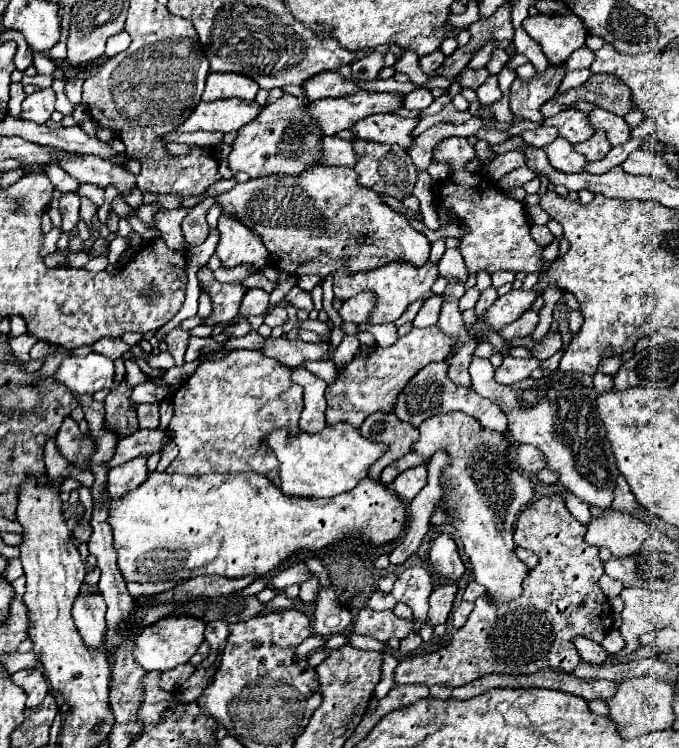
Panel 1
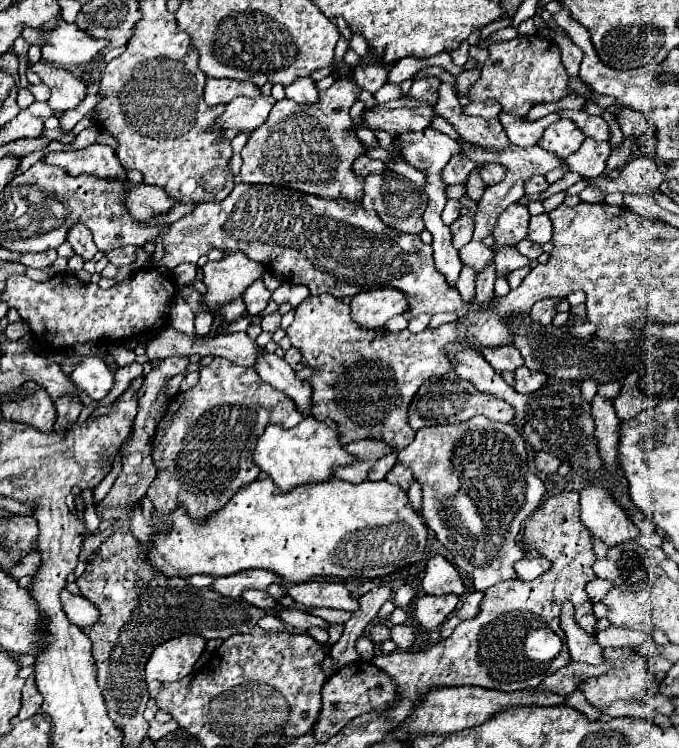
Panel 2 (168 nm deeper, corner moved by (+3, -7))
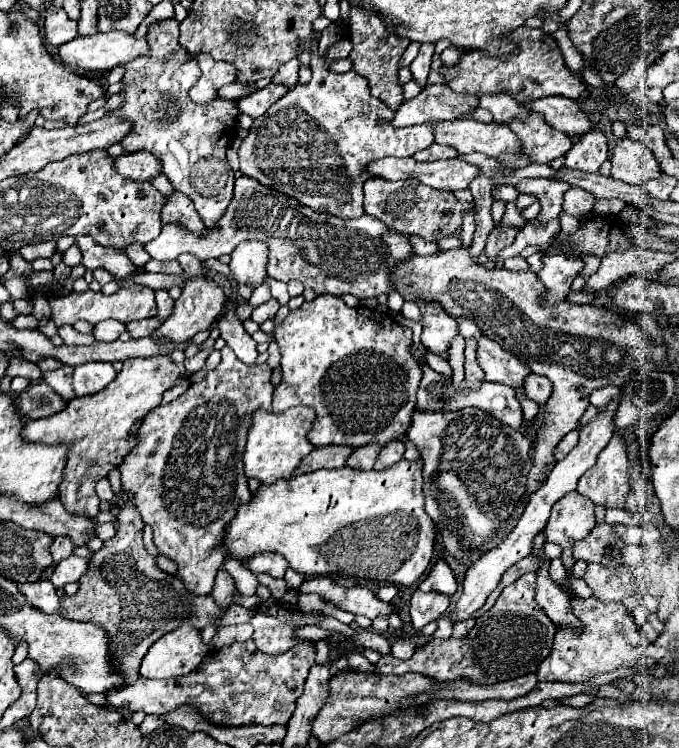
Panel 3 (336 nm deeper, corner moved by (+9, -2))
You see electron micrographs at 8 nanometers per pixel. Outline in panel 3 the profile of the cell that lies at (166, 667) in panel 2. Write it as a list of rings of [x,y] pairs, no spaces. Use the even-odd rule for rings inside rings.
[[[179,626],[177,630],[159,638],[141,662],[143,678],[171,678],[183,676],[199,666],[209,648],[203,644],[199,630],[193,626]]]

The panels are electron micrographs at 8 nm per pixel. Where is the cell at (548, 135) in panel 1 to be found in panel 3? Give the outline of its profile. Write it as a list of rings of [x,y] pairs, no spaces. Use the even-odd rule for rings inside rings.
[[[507,94],[479,98],[479,106],[489,110],[493,114],[493,120],[499,124],[509,124],[513,120],[525,120],[531,114],[531,110],[527,110],[525,106],[519,106],[513,98],[507,98]]]

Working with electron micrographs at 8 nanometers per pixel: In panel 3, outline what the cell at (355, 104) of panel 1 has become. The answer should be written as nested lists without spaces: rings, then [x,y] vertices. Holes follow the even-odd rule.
[[[431,84],[425,86],[419,96],[405,100],[395,110],[395,116],[389,120],[389,124],[401,128],[429,120],[455,120],[461,114],[477,108],[477,102],[479,100],[471,98],[471,94],[455,94],[449,86]]]

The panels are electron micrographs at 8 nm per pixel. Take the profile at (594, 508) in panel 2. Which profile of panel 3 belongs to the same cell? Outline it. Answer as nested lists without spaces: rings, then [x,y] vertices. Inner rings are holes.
[[[611,438],[605,450],[597,456],[597,462],[587,470],[577,484],[577,492],[589,498],[595,506],[625,508],[625,498],[629,492],[629,462],[625,444],[621,438]]]

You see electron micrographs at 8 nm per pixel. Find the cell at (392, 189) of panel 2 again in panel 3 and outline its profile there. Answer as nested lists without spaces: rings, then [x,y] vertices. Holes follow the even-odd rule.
[[[371,176],[365,180],[363,190],[365,190],[365,200],[363,200],[365,214],[379,218],[389,228],[401,234],[413,234],[425,240],[435,240],[441,232],[443,236],[451,236],[457,228],[461,228],[461,214],[469,208],[469,204],[457,202],[451,192],[435,190],[415,180],[389,182],[389,180]]]

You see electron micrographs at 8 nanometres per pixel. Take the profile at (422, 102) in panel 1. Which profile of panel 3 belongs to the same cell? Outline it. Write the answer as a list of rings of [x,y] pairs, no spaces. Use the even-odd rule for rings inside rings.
[[[421,44],[417,58],[411,62],[411,72],[413,72],[413,80],[425,88],[427,86],[427,76],[431,72],[431,58],[433,58],[433,48],[435,44]]]

